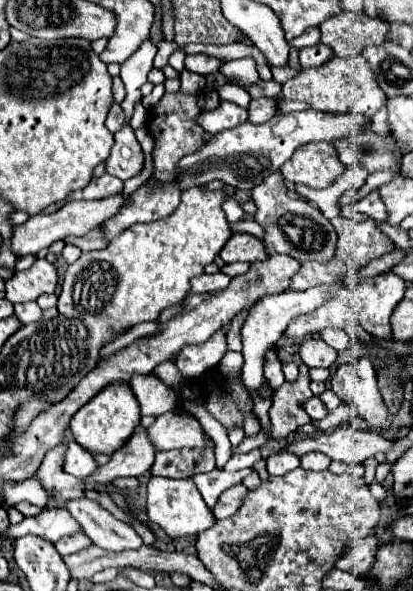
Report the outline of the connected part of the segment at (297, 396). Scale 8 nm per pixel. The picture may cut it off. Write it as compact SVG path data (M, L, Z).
M300 364L300 374L294 382L284 382L272 396L270 406L270 426L272 434L270 440L280 440L292 434L298 426L308 424L310 416L304 412L304 402L310 400L314 394L310 390L310 378L308 378L308 366Z

